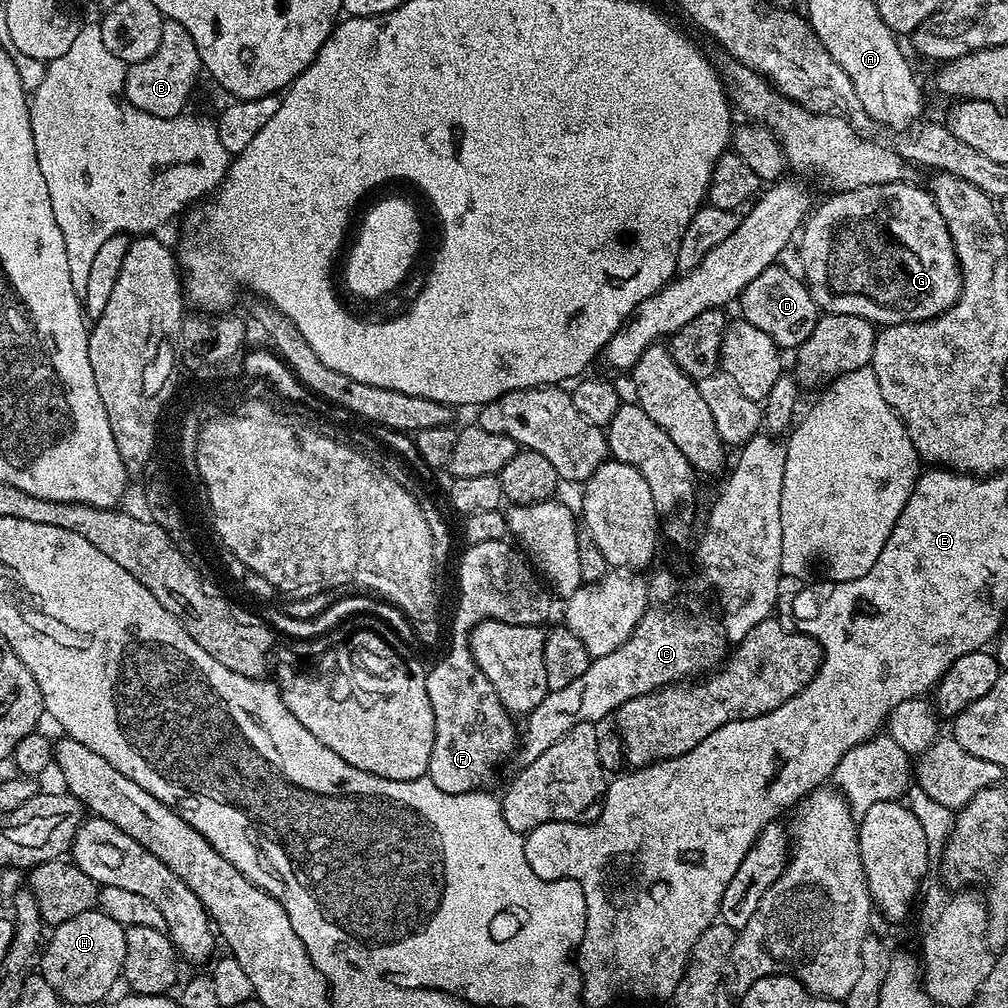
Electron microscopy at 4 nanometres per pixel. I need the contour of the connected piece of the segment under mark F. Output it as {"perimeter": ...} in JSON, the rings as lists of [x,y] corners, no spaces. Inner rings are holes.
{"perimeter":[[[502,539],[498,542],[468,544],[465,547],[464,557],[460,560],[460,605],[457,606],[456,617],[452,620],[452,649],[449,650],[445,660],[440,660],[433,668],[427,669],[424,678],[426,694],[430,694],[430,706],[434,710],[434,750],[430,754],[427,779],[432,780],[434,786],[438,786],[438,790],[446,794],[477,791],[483,785],[480,783],[507,756],[509,759],[513,755],[518,744],[518,728],[517,725],[516,728],[512,725],[514,717],[504,709],[494,686],[490,686],[490,678],[486,678],[486,674],[482,674],[482,670],[476,665],[469,636],[481,620],[530,624],[537,619],[536,612],[544,612],[548,608],[547,602],[544,601],[545,585],[541,577],[534,571],[533,565],[508,543],[507,539]]]}

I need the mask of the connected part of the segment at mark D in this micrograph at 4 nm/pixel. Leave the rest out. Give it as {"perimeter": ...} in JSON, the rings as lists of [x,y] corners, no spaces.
{"perimeter":[[[779,263],[772,264],[766,270],[762,270],[762,274],[758,274],[758,278],[754,278],[754,282],[750,282],[750,286],[741,290],[738,297],[739,315],[746,322],[750,322],[750,326],[758,326],[758,330],[762,330],[762,334],[770,334],[772,341],[782,350],[788,350],[788,348],[795,350],[802,342],[806,342],[806,338],[810,338],[822,313],[817,308],[808,285],[804,283],[803,279],[797,273],[795,276],[790,269],[780,267]]]}

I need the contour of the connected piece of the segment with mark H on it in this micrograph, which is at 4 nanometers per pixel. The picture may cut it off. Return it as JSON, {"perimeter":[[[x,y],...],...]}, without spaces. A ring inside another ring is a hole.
{"perimeter":[[[99,910],[78,914],[78,918],[70,918],[51,929],[52,937],[49,935],[43,945],[38,968],[65,1005],[96,1004],[109,999],[108,991],[116,980],[118,984],[124,970],[124,930],[123,924]]]}

